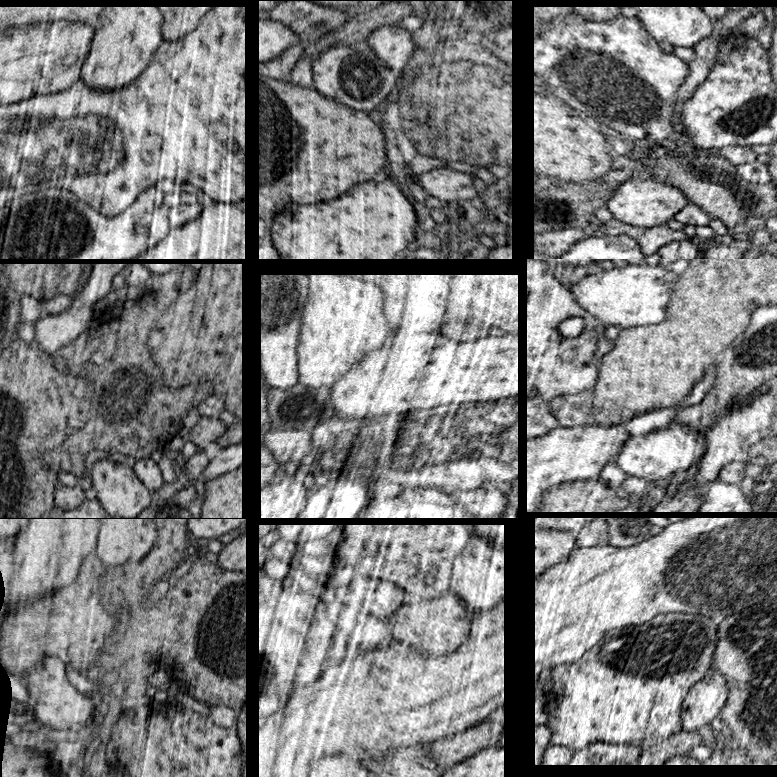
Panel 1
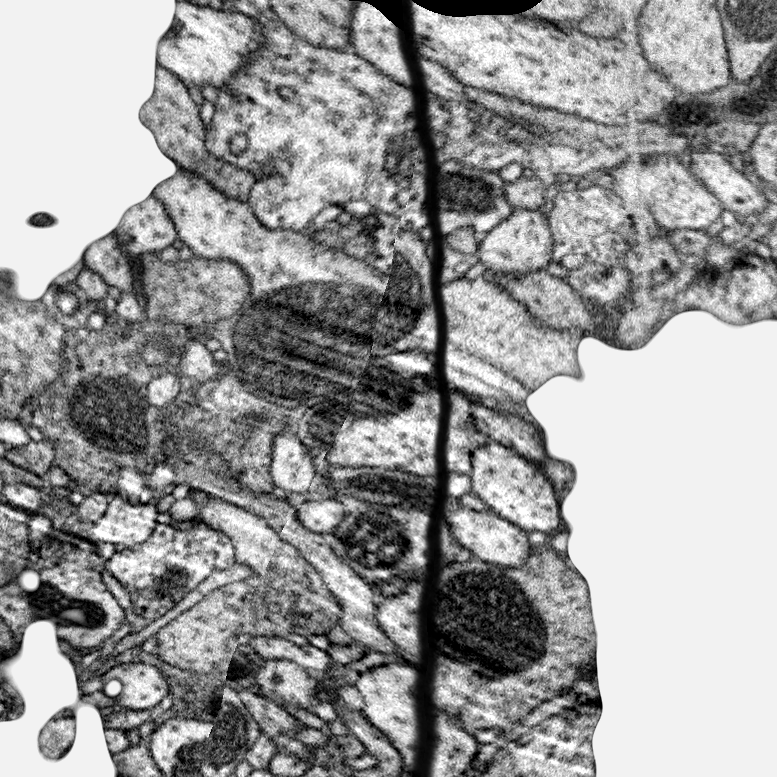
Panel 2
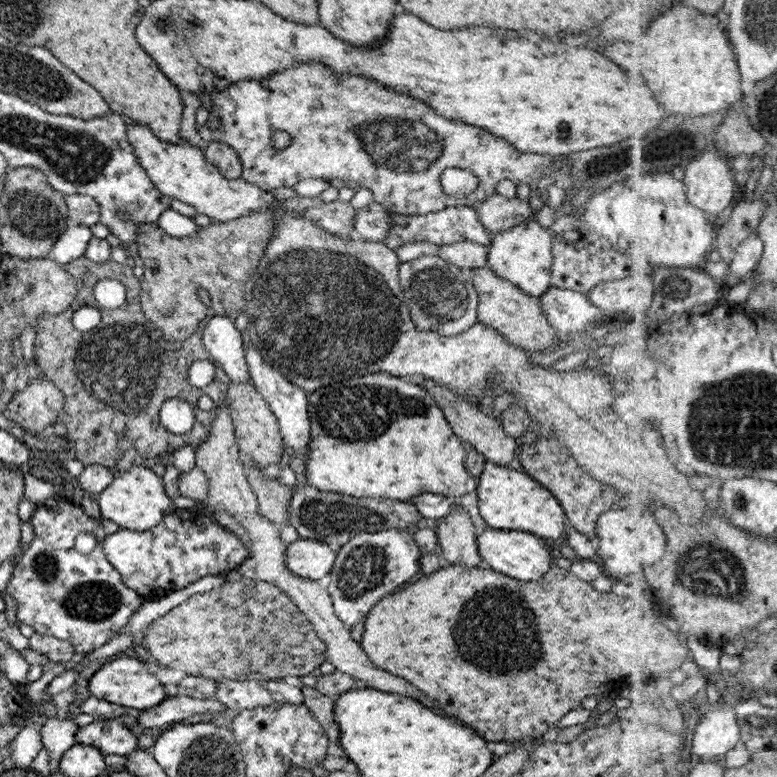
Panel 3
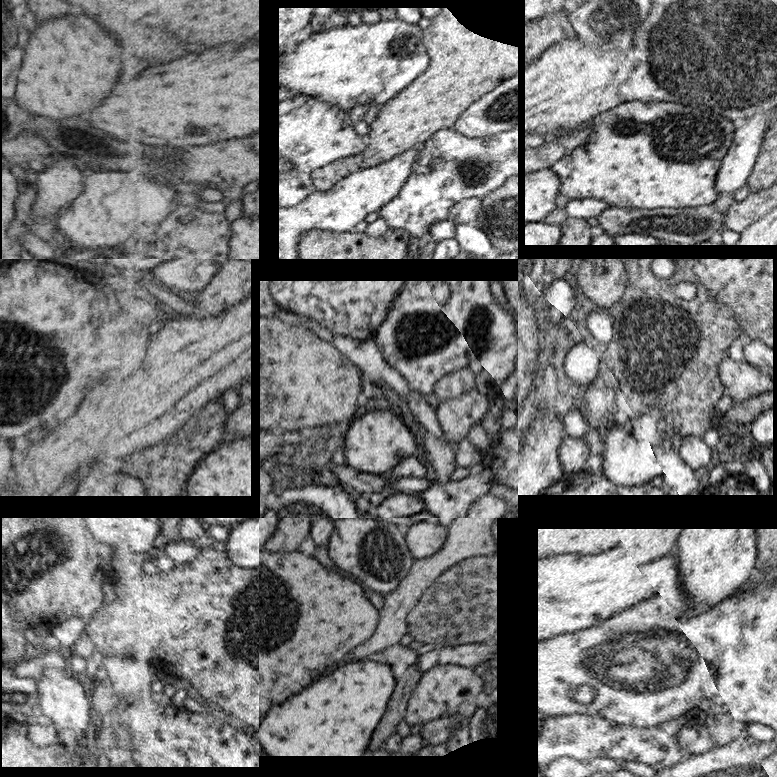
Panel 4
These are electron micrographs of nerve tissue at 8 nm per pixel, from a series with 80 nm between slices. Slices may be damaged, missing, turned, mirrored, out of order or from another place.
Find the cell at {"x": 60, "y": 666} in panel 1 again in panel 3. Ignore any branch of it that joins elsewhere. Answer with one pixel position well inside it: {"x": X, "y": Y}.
{"x": 719, "y": 732}

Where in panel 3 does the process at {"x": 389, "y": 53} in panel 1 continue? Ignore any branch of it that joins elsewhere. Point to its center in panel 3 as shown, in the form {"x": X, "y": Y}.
{"x": 312, "y": 560}

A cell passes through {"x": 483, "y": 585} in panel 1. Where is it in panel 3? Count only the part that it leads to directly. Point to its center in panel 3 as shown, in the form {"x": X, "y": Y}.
{"x": 522, "y": 255}

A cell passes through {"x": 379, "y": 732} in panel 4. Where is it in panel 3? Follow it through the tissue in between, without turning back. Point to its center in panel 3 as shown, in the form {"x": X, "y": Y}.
{"x": 321, "y": 708}

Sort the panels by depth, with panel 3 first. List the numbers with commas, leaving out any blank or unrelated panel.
3, 4, 2, 1

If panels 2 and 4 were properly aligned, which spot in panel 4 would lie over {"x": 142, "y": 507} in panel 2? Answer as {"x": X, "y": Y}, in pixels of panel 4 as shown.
{"x": 620, "y": 434}

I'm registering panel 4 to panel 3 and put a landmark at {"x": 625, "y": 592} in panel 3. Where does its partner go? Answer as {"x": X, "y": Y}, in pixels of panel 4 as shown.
{"x": 140, "y": 572}

